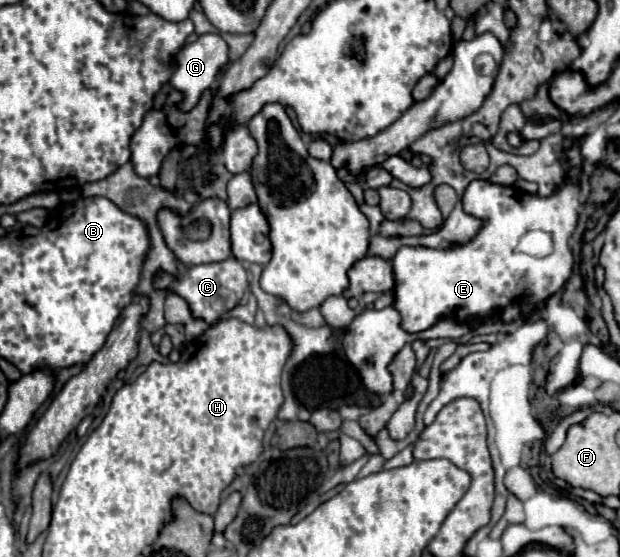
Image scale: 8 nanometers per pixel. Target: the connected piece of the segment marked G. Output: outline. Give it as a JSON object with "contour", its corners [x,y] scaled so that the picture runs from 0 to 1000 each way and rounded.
{"contour":[[[332,59],[332,63],[323,63],[313,77],[294,84],[284,99],[281,99],[281,127],[274,135],[274,153],[281,160],[287,160],[294,171],[297,171],[297,181],[290,189],[290,196],[297,199],[306,199],[323,171],[342,156],[348,149],[348,138],[358,131],[358,124],[368,117],[368,81],[365,74],[352,63],[352,59]]]}

